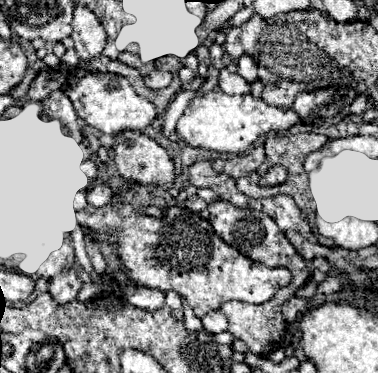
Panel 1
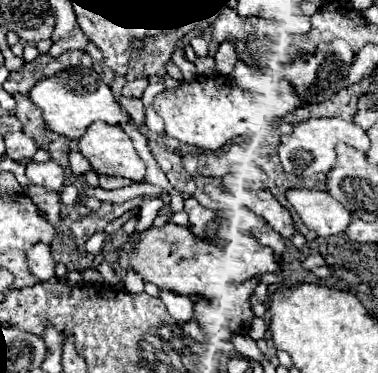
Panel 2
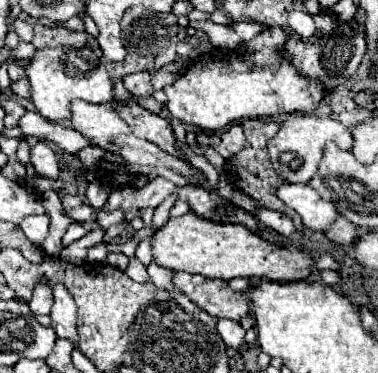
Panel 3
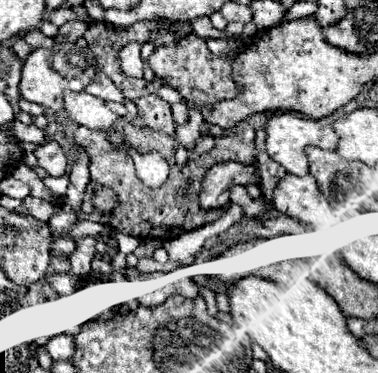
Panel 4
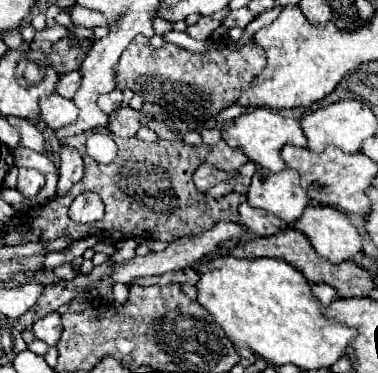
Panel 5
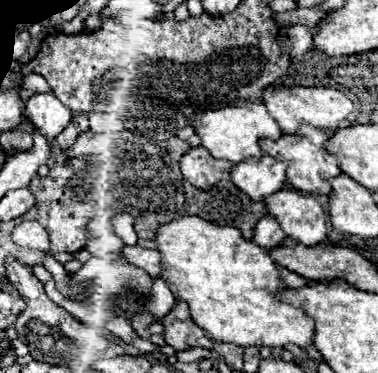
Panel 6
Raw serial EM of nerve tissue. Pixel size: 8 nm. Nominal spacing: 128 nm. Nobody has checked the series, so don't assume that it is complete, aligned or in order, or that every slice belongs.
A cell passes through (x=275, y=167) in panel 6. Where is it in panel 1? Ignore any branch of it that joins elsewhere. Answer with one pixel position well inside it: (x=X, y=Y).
(x=347, y=226)

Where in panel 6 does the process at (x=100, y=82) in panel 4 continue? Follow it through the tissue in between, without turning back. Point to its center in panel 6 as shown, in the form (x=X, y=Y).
(x=33, y=85)

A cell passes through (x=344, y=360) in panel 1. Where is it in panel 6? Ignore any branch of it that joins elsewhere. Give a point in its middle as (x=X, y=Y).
(x=230, y=284)

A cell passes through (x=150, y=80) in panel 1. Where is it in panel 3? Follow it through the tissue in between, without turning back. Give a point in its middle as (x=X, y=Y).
(x=139, y=85)

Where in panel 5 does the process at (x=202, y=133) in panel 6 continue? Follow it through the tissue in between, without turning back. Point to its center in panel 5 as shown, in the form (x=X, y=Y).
(x=261, y=135)

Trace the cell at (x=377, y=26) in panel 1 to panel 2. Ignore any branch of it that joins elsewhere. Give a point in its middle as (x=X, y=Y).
(x=361, y=1)

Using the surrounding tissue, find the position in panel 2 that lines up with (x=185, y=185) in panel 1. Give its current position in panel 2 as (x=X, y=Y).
(x=162, y=185)

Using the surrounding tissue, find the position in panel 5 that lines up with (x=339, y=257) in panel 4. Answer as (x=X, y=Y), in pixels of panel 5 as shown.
(x=317, y=241)

